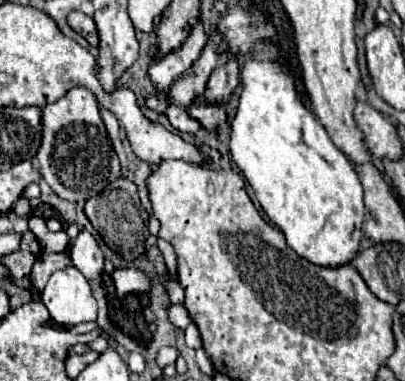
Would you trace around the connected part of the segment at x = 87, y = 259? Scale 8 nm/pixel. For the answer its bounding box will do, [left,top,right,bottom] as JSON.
[70,231,114,338]

